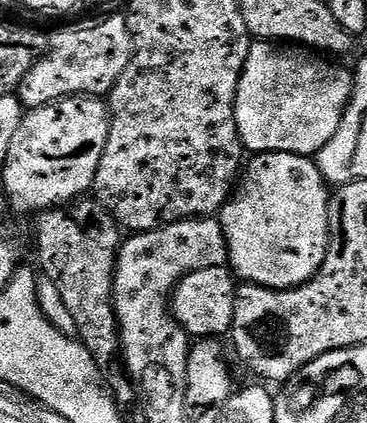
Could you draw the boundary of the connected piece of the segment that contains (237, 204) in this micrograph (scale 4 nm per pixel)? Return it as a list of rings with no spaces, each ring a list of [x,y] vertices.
[[[256,153],[246,162],[241,173],[241,180],[238,182],[237,191],[232,192],[231,200],[223,206],[218,218],[223,224],[225,239],[227,240],[227,259],[230,268],[240,282],[261,285],[266,289],[295,289],[304,285],[314,277],[316,271],[327,254],[329,247],[329,207],[331,206],[331,193],[325,178],[321,175],[318,164],[311,157],[302,157],[296,153]]]

